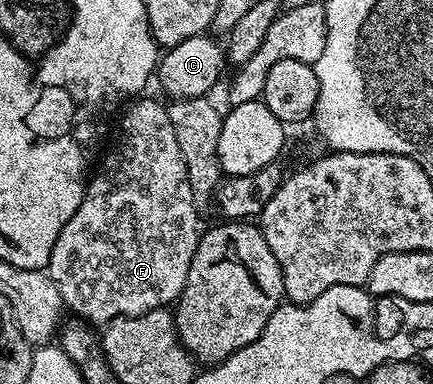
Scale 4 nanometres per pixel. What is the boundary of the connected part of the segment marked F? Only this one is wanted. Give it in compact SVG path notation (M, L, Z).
M139 96L122 111L123 119L119 122L119 135L111 146L111 151L103 158L99 166L99 175L92 177L87 183L87 191L83 193L81 204L73 216L69 216L69 224L61 228L61 236L57 236L57 244L53 244L53 252L49 256L46 271L50 274L53 284L57 284L57 292L61 292L61 300L68 311L71 310L79 318L87 322L106 324L115 318L136 318L145 312L153 312L170 307L185 288L185 280L189 276L189 264L193 264L193 252L197 252L197 244L201 237L199 230L200 207L196 205L193 192L190 190L189 174L186 172L185 158L181 156L180 145L170 123L170 112L166 105L155 98Z

